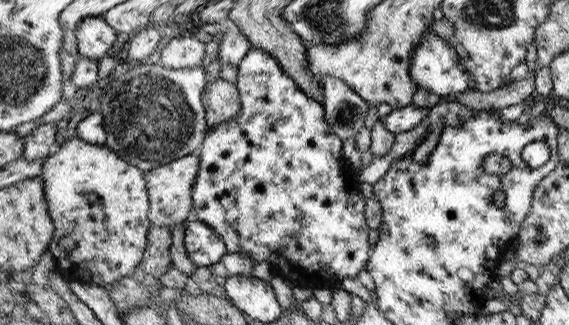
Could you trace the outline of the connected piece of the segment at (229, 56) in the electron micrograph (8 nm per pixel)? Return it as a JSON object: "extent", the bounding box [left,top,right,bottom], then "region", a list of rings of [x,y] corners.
{"extent":[219,19,252,67],"region":[[[226,19],[222,22],[224,27],[223,38],[219,46],[219,56],[223,64],[231,64],[237,67],[248,50],[252,48],[248,37],[242,33],[242,29],[234,24],[234,21]]]}

